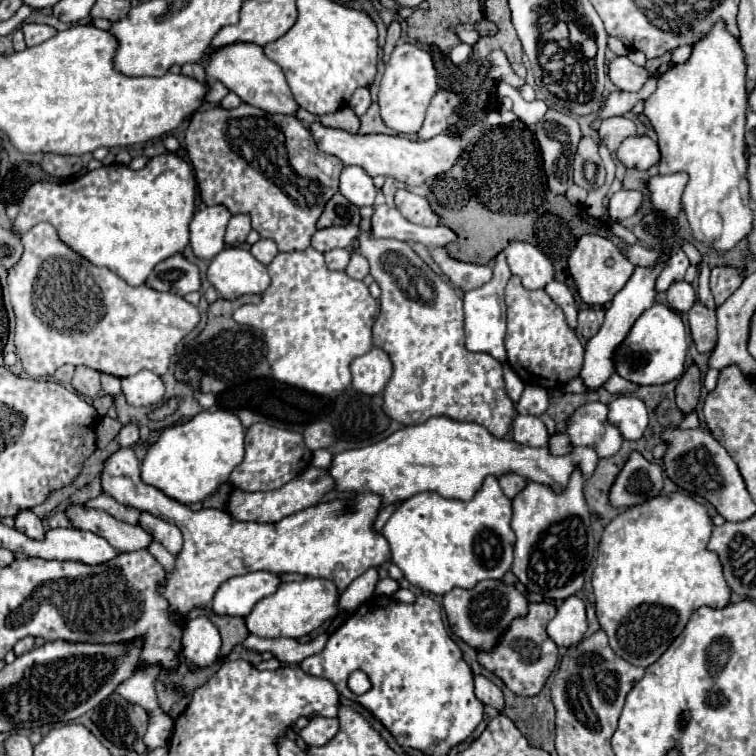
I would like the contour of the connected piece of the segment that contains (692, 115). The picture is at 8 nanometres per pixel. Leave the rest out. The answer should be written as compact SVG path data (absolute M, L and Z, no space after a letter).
M716 21L710 29L710 33L706 33L698 43L692 45L692 53L688 57L686 63L680 63L680 65L674 65L672 69L668 69L660 79L658 79L658 87L656 91L644 101L644 115L650 119L656 135L658 135L658 145L660 145L660 153L662 153L662 159L660 159L660 173L662 175L668 175L668 173L676 173L676 171L684 171L690 175L690 181L682 193L682 207L684 207L684 213L688 217L688 223L692 227L692 235L694 239L698 239L702 245L706 247L712 247L714 251L718 253L726 253L730 251L736 243L740 243L744 237L748 237L752 233L752 217L754 217L754 211L752 211L752 205L750 205L750 195L748 195L748 181L746 181L746 157L744 157L744 125L746 125L746 111L748 111L748 93L746 93L746 55L742 51L742 45L738 41L738 37L734 37L728 29L726 29L726 23L724 21Z

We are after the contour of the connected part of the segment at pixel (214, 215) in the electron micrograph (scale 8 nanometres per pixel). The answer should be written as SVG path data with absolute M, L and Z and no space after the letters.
M222 205L204 207L194 215L188 225L190 247L198 259L212 259L224 249L224 231L230 221L230 213Z

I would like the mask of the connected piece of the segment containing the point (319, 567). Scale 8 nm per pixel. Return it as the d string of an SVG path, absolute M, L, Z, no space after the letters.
M128 421L120 433L118 433L118 445L120 449L116 453L112 453L106 463L104 463L104 471L102 471L102 487L108 495L112 495L116 501L136 507L140 511L148 511L168 523L178 525L178 529L184 535L184 549L176 555L174 561L174 571L166 573L164 583L158 585L158 593L168 601L168 613L170 619L174 621L174 615L178 617L186 617L192 609L196 607L206 607L208 603L212 603L212 597L216 593L216 589L220 587L220 583L228 581L230 577L236 575L246 575L250 571L270 571L270 573L300 573L306 577L322 577L322 579L330 579L334 581L334 585L338 587L338 593L342 593L358 575L362 575L366 569L370 567L380 567L382 563L390 561L390 547L388 541L382 537L382 533L374 531L374 521L380 513L382 507L382 497L378 493L362 493L356 495L354 499L342 501L342 499L334 499L328 503L318 503L314 507L308 507L300 513L288 515L282 521L274 523L244 523L244 521L234 521L226 511L220 509L202 509L202 511L190 511L186 505L166 497L164 493L160 493L154 487L148 487L146 483L142 483L140 479L140 461L136 457L136 453L132 451L132 445L138 441L138 423L136 421Z

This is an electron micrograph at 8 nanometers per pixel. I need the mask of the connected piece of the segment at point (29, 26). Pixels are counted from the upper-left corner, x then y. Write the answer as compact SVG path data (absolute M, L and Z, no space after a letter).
M26 23L22 27L22 31L24 31L24 39L26 39L28 47L38 45L38 43L42 43L42 41L46 41L46 39L50 39L50 37L54 37L58 33L54 27L38 25L38 23Z

